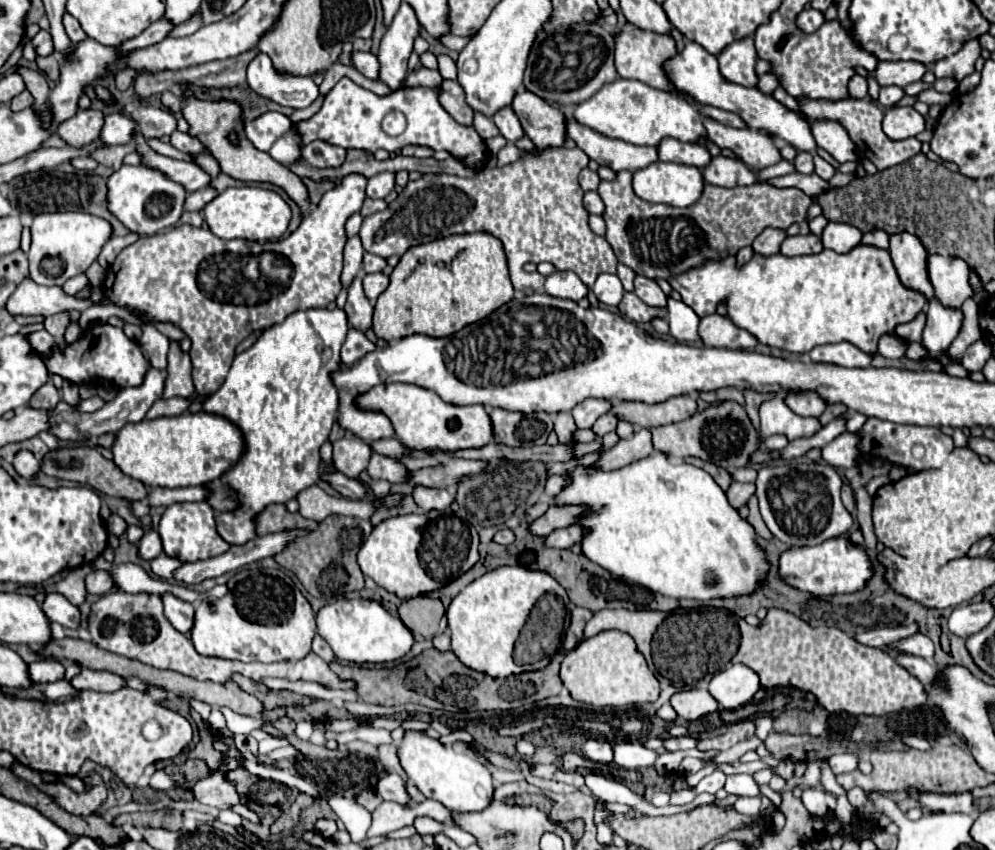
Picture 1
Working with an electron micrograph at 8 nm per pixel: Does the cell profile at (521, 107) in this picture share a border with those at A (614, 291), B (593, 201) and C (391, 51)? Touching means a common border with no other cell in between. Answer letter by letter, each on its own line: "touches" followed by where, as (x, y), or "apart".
A: apart
B: apart
C: apart

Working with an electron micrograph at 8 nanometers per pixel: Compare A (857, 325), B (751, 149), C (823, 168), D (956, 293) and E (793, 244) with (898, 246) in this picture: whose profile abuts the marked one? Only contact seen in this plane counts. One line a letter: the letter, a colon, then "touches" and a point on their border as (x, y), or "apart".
A: touches (901, 279)
B: apart
C: apart
D: touches (927, 276)
E: apart

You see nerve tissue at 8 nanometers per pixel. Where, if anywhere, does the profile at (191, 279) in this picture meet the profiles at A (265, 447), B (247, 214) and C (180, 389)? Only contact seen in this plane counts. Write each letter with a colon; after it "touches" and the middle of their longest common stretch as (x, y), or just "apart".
A: touches (293, 312)
B: touches (239, 238)
C: touches (191, 375)

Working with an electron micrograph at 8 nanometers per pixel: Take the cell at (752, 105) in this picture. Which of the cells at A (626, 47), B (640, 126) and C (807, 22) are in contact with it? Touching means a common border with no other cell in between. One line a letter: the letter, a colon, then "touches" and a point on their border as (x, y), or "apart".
A: touches (664, 74)
B: touches (678, 94)
C: apart

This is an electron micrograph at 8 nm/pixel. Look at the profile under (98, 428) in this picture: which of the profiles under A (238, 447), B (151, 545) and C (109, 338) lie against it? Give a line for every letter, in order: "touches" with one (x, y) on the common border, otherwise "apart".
A: touches (130, 423)
B: apart
C: touches (138, 384)

